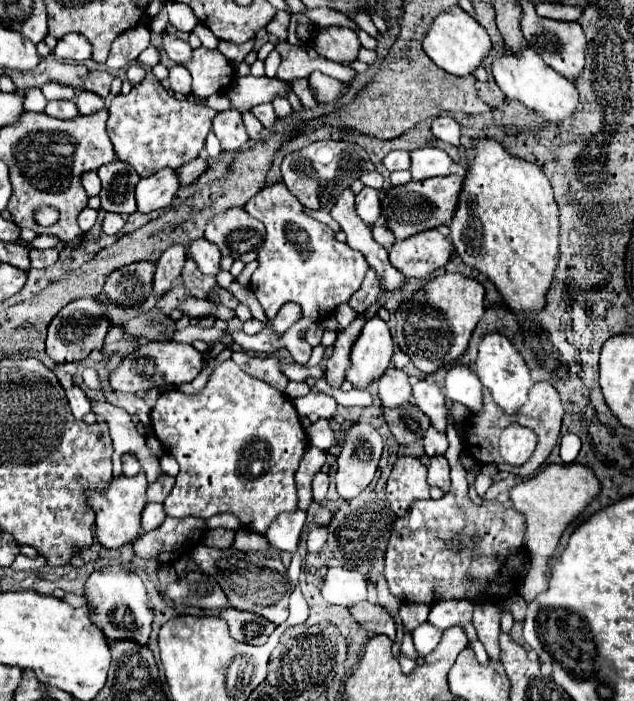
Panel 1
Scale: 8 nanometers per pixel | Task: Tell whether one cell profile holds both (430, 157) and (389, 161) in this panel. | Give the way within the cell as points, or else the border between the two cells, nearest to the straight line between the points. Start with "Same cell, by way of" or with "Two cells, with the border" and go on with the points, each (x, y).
Two cells, with the border (409, 169), (411, 167), (410, 152)

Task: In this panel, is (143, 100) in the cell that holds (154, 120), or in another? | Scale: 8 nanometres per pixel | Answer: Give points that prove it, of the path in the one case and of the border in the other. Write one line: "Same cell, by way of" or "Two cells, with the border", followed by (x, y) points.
Same cell, by way of (151, 119)

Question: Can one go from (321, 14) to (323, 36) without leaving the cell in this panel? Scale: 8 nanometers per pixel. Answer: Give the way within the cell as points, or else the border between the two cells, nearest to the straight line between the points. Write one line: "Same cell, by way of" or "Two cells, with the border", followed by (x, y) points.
Two cells, with the border (315, 27), (340, 26), (350, 28), (352, 29), (352, 31), (356, 32)

